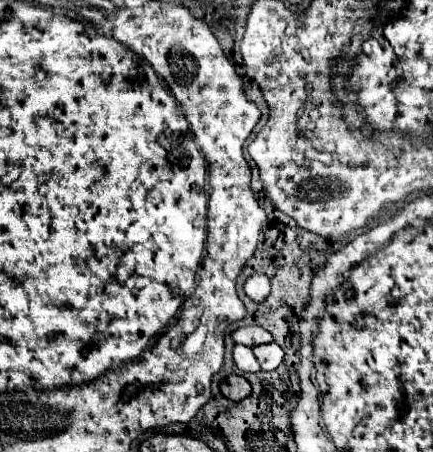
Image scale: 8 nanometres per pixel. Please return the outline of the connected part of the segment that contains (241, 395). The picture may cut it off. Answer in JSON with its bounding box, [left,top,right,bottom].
[220,375,252,401]

